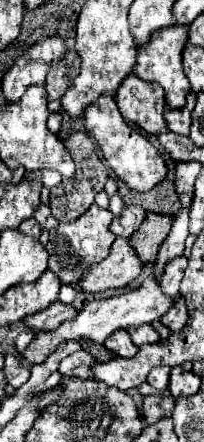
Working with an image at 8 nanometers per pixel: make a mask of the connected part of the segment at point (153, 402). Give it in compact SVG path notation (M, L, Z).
M145 396L143 400L143 416L149 424L155 424L163 418L171 418L175 406L173 396Z

